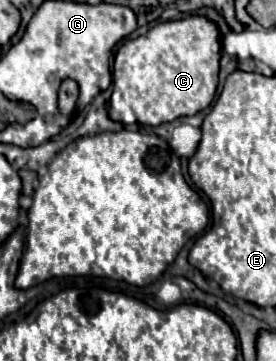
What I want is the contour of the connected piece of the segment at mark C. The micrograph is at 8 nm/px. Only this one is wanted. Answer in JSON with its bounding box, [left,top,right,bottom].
[114,16,222,126]

